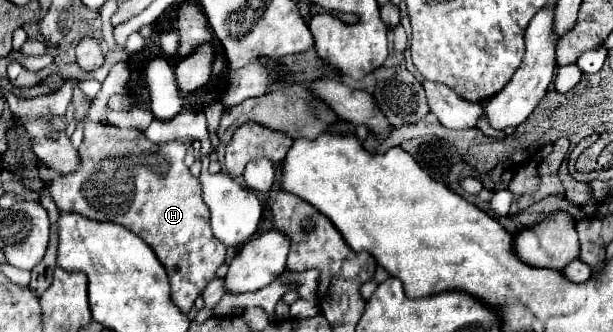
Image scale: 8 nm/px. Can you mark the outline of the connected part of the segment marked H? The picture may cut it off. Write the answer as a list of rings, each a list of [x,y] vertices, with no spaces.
[[[84,119],[82,125],[84,139],[78,151],[78,169],[72,175],[60,175],[50,185],[58,211],[120,223],[142,237],[166,267],[172,301],[188,313],[196,297],[216,277],[226,247],[212,235],[202,185],[184,165],[186,143],[152,143],[140,129],[120,129],[90,119]]]

